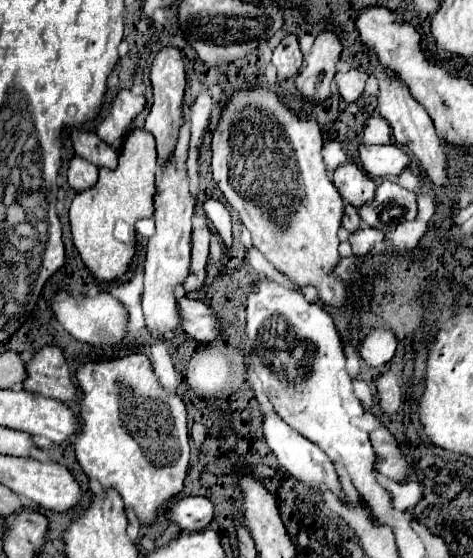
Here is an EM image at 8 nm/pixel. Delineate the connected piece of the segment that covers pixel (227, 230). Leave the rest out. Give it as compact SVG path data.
M206 199L202 203L202 211L208 217L208 221L214 225L214 229L218 231L222 245L224 245L224 253L230 253L232 247L232 221L230 221L230 213L226 211L226 207L218 201L218 199Z

